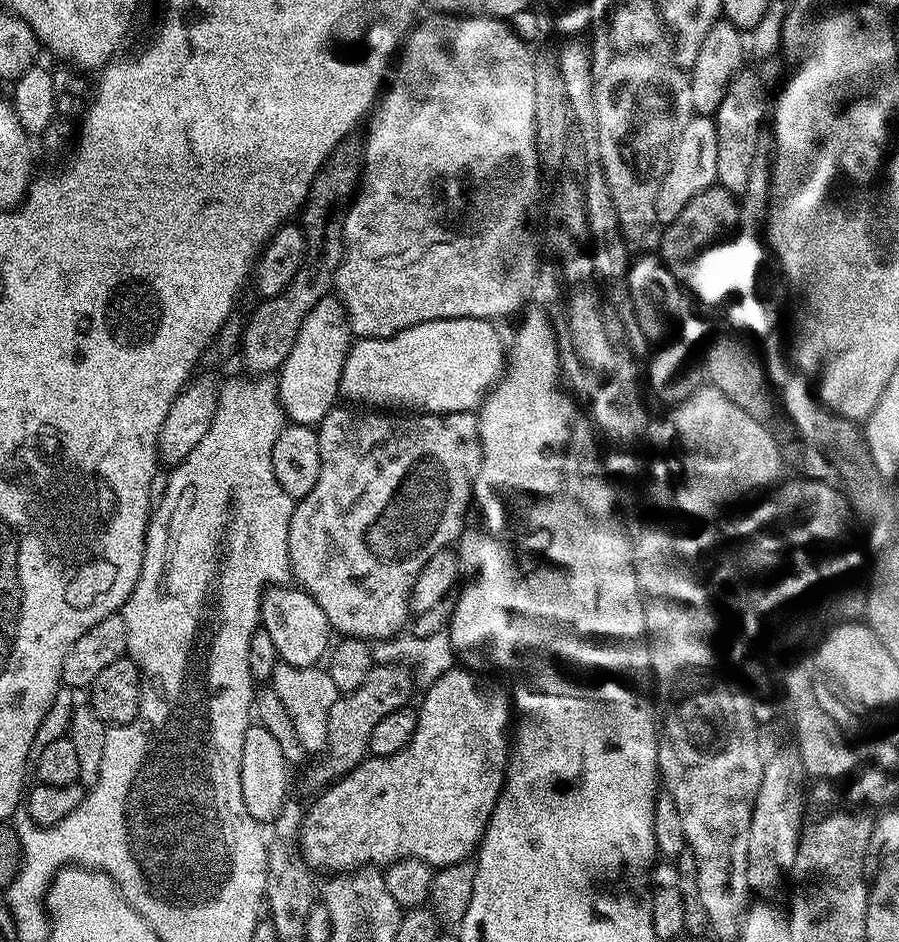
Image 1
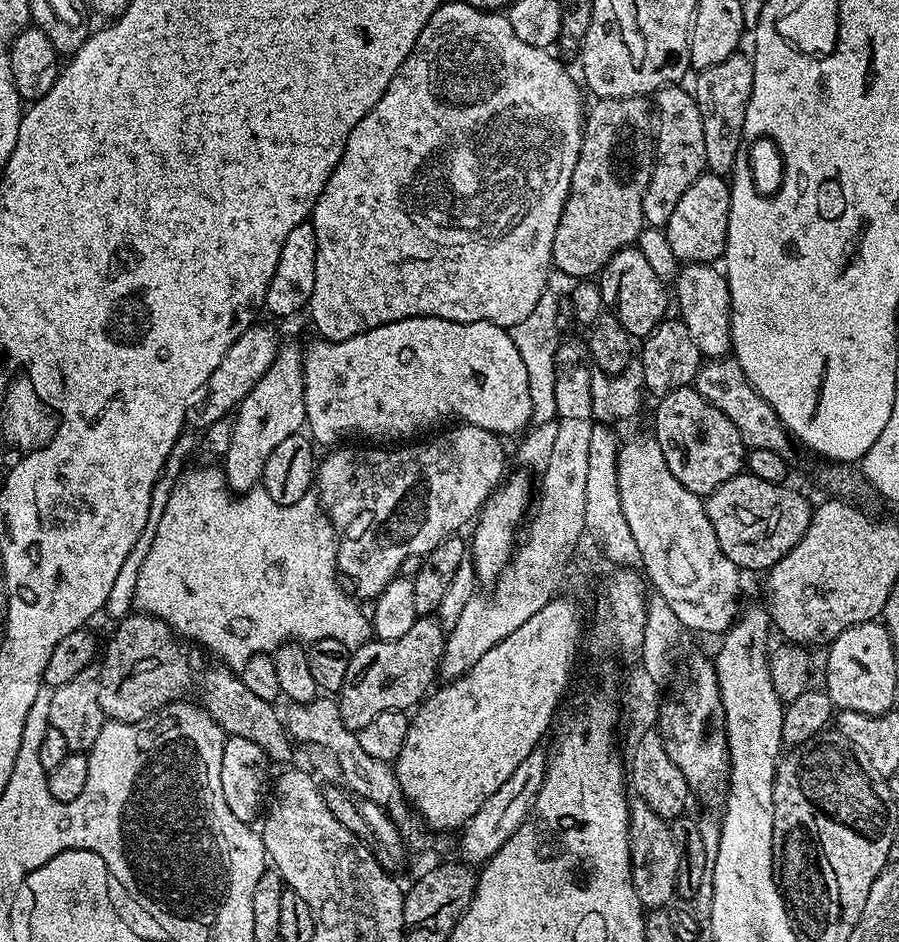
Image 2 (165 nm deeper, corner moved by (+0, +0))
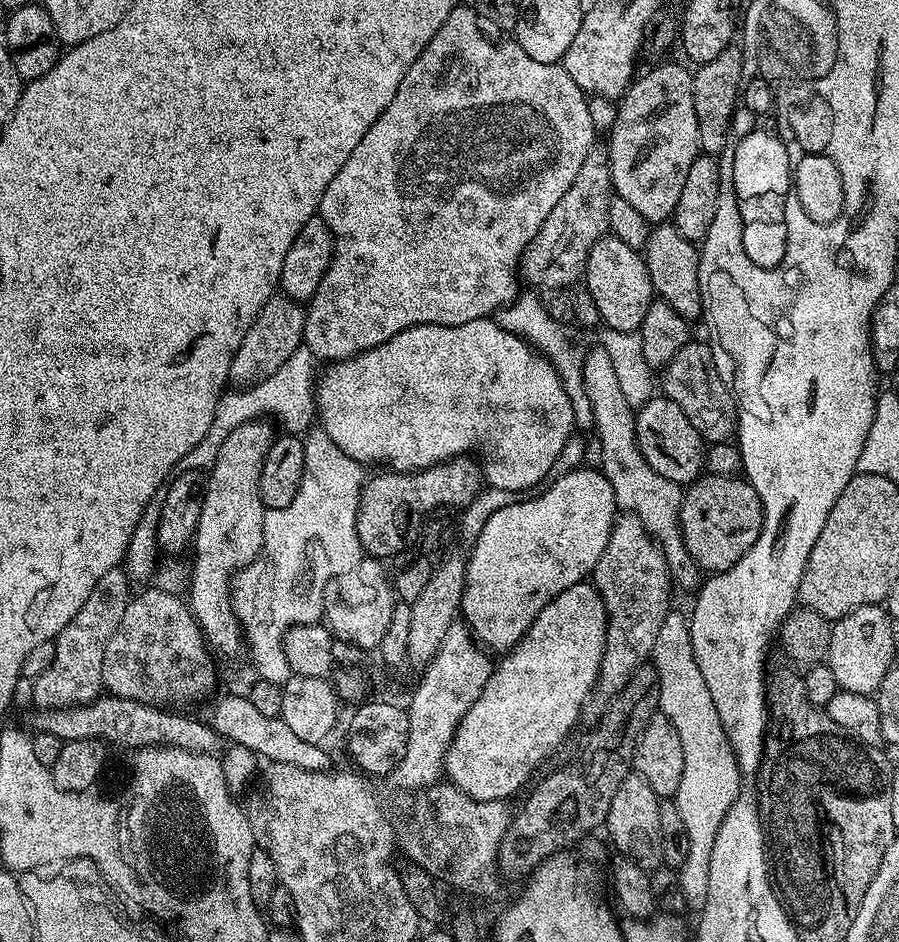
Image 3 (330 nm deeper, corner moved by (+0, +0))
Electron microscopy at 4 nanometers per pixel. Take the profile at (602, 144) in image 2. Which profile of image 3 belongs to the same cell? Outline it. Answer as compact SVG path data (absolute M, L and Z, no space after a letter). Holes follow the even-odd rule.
M594 146L583 159L582 170L578 170L578 178L574 178L574 182L570 182L570 190L566 190L566 194L562 194L562 198L558 198L554 210L550 210L550 214L546 214L546 222L542 222L538 234L534 234L530 246L526 246L518 269L523 283L525 280L526 283L536 287L533 289L543 290L547 288L567 289L575 280L579 281L588 264L589 250L609 231L609 209L613 199L614 189L607 151L603 147Z

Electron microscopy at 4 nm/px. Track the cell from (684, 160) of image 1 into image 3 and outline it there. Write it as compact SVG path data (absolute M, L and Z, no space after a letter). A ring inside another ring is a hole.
M660 64L657 68L652 68L644 77L637 79L632 87L628 89L626 95L619 101L620 109L616 112L616 117L612 120L612 133L608 136L606 151L608 156L608 166L612 174L612 186L617 197L625 199L630 205L638 210L642 217L648 220L652 226L659 226L665 222L671 221L674 210L678 206L678 197L682 194L682 186L686 182L686 173L690 166L694 166L696 157L701 155L700 139L698 138L698 118L694 114L694 94L692 93L691 71L687 72L680 64Z

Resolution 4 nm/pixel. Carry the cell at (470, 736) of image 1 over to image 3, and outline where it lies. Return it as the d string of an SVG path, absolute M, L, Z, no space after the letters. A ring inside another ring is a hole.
M591 582L575 584L566 590L562 590L562 594L558 594L551 602L544 607L538 614L538 618L534 618L534 622L528 628L528 633L512 647L511 652L503 657L501 664L497 663L492 669L490 678L486 682L486 686L482 690L482 694L470 706L470 710L466 710L466 714L460 719L460 725L456 728L456 733L452 739L452 744L448 748L448 753L444 759L443 775L452 783L455 788L462 790L470 798L475 800L498 800L507 801L507 796L512 796L528 779L532 776L532 771L563 742L568 736L568 731L576 724L576 719L581 719L585 704L588 703L593 695L596 679L600 673L600 663L604 657L604 643L606 642L606 626L608 625L608 615L604 609L604 603L600 597L600 592L596 589L596 585Z

